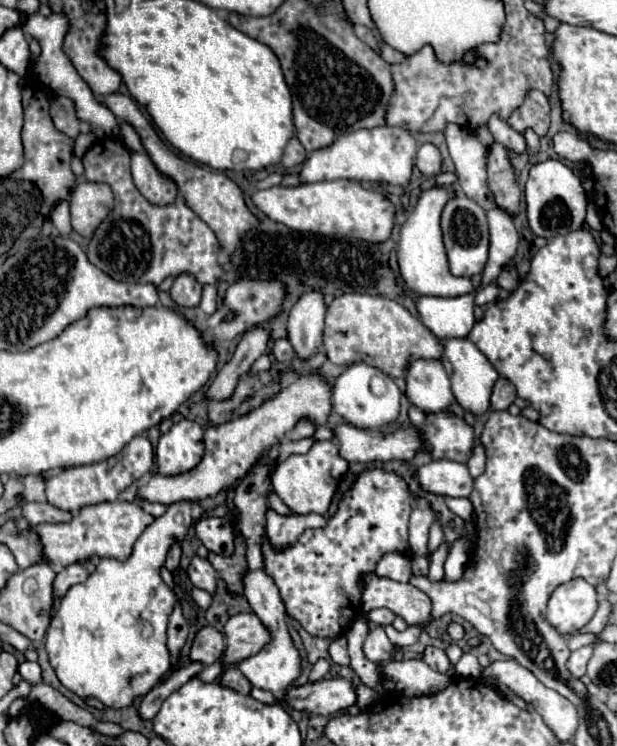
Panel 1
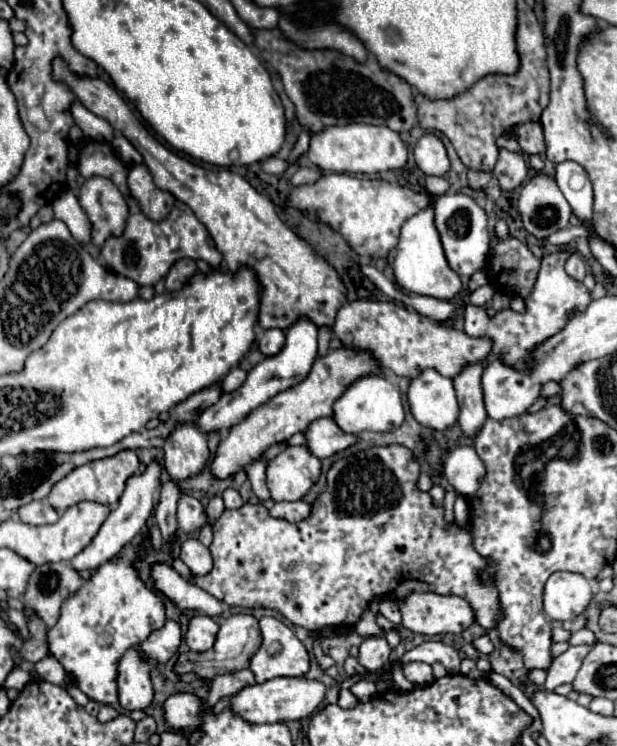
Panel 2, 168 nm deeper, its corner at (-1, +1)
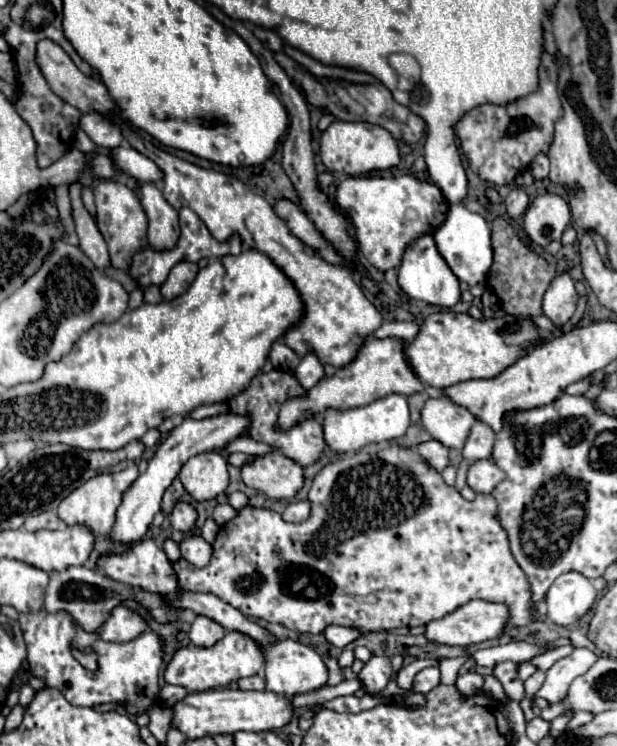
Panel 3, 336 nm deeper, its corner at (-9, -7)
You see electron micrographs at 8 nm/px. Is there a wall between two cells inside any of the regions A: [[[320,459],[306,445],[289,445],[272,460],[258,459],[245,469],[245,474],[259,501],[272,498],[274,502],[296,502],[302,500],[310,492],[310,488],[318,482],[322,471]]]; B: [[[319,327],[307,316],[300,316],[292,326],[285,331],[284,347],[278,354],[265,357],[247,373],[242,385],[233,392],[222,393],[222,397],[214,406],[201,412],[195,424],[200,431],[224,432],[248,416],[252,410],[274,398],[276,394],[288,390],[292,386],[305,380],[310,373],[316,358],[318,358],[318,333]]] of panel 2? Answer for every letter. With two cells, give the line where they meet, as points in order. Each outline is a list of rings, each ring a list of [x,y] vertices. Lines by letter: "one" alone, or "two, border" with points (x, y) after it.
A: two, border (269, 460), (265, 469), (265, 483), (271, 497)
B: one

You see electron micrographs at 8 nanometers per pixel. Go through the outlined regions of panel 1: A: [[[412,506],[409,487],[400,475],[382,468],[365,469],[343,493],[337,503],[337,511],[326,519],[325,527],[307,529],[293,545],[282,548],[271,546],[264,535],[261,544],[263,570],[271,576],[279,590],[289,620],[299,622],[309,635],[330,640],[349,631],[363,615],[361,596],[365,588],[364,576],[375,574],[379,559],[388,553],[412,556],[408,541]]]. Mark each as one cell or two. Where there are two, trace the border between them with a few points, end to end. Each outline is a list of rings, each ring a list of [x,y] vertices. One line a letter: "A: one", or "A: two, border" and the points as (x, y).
A: one

